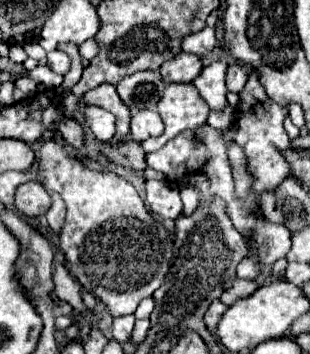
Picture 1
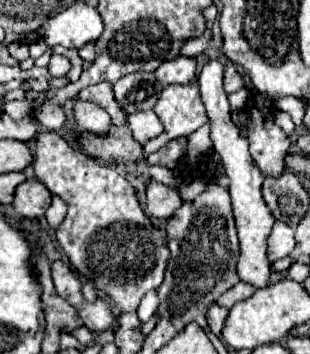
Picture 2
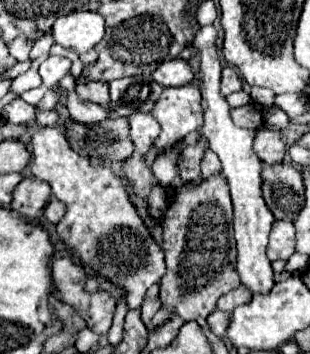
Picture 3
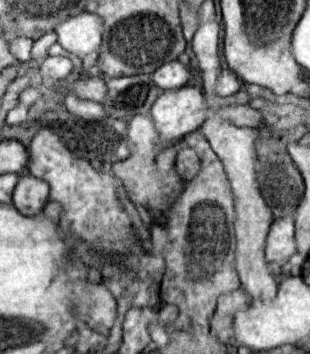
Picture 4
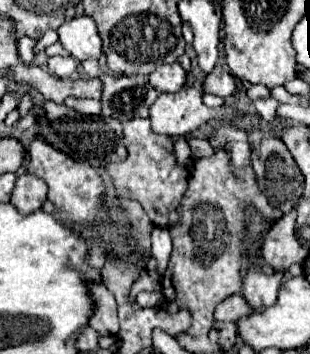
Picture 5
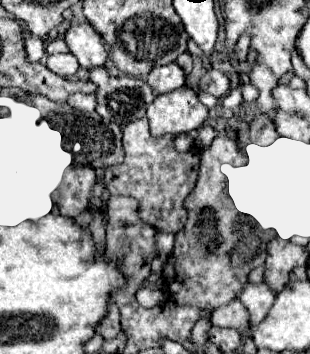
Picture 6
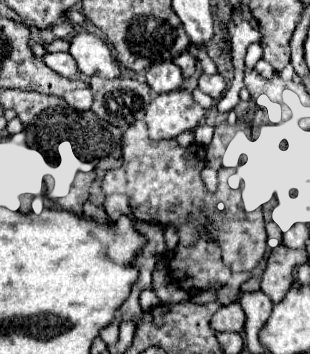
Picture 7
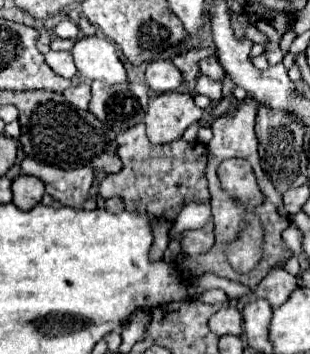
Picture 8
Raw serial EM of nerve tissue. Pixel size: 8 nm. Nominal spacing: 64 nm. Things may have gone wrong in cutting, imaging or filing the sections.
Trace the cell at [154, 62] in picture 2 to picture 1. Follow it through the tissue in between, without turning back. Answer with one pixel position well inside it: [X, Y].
[141, 29]

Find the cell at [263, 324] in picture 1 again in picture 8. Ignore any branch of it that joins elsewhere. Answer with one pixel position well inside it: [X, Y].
[309, 317]

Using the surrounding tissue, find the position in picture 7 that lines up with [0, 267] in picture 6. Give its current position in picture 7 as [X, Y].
[0, 267]

